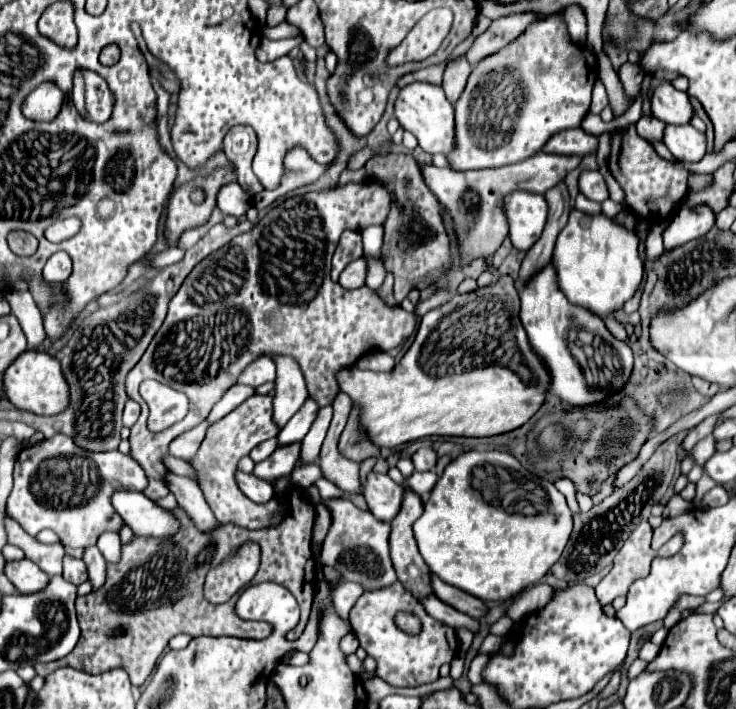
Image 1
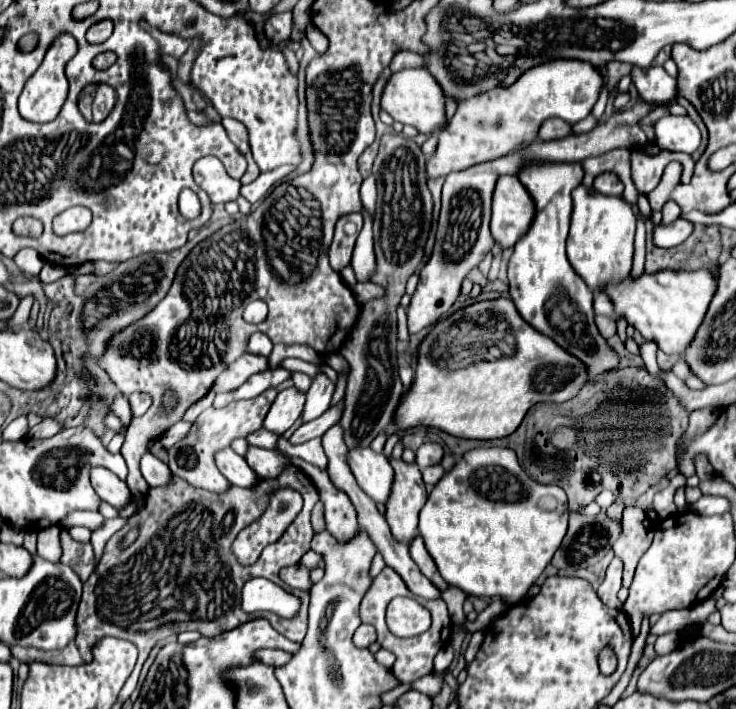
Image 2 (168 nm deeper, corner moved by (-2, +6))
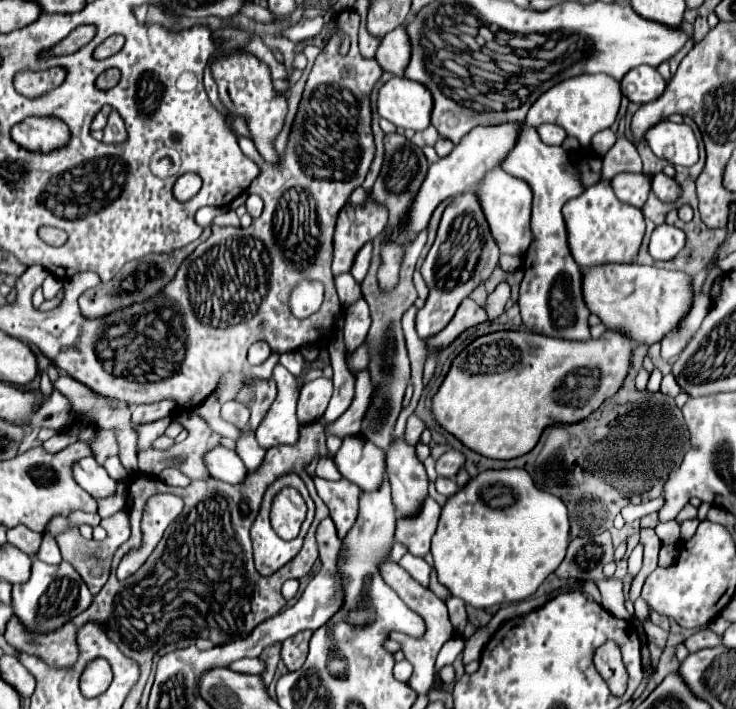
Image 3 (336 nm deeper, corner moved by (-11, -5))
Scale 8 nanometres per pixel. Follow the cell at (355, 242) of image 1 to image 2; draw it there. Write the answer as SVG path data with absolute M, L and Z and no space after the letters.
M350 214L350 216L342 216L336 224L336 232L334 232L334 242L330 246L330 266L340 272L346 264L350 264L352 258L352 250L356 244L356 238L362 230L362 214Z

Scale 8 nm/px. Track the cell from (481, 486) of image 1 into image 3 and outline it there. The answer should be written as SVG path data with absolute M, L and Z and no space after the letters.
M525 469L483 471L447 499L431 541L437 579L473 607L517 603L531 597L565 557L569 517L565 503L541 491Z

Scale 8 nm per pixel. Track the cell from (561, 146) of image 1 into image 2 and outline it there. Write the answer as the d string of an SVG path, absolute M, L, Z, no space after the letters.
M550 118L550 120L546 120L546 124L542 124L538 138L540 140L560 140L570 134L574 134L570 124L566 124L564 120L558 120L558 118Z

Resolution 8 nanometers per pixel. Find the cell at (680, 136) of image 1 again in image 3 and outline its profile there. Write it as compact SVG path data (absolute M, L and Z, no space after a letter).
M669 119L659 121L645 133L645 141L649 143L651 151L667 159L673 165L683 165L691 167L699 159L699 149L697 149L697 139L691 131L689 125L685 123L671 123Z

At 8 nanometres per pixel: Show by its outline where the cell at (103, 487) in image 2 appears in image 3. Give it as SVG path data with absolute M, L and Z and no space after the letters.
M85 457L79 459L73 465L73 479L77 485L81 485L89 495L93 495L95 499L101 497L109 497L115 493L115 481L107 475L107 471L93 459L93 457Z

